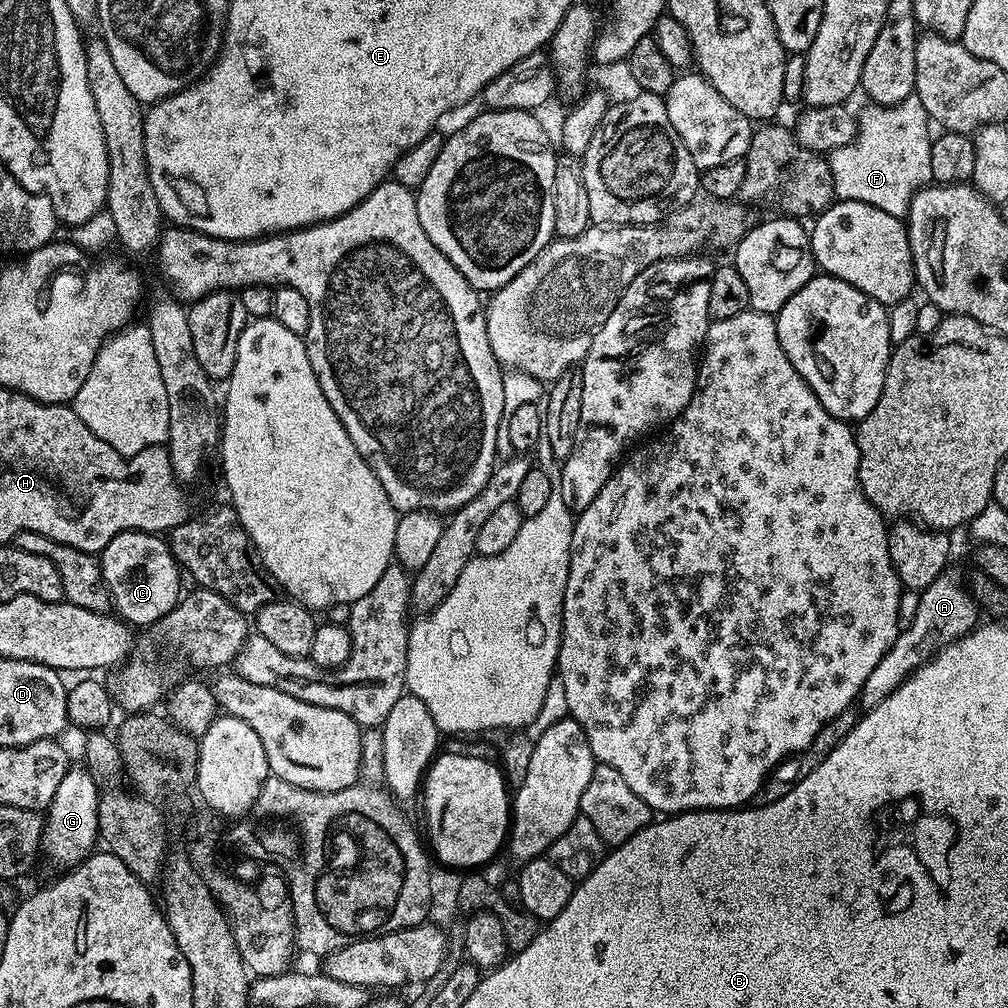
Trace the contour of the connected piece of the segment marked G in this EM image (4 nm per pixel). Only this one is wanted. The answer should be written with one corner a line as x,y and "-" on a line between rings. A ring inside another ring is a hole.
84,766
69,767
66,778
58,782
58,790
46,809
44,837
40,840
43,859
48,859
54,867
60,868
56,870
75,868
83,860
87,860
97,847
100,835
98,810
101,793
98,781

